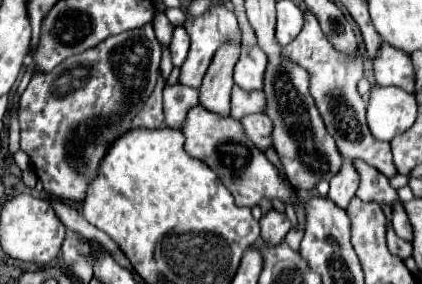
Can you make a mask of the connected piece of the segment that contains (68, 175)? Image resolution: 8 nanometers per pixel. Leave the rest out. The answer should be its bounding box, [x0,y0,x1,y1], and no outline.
[18,24,166,202]

